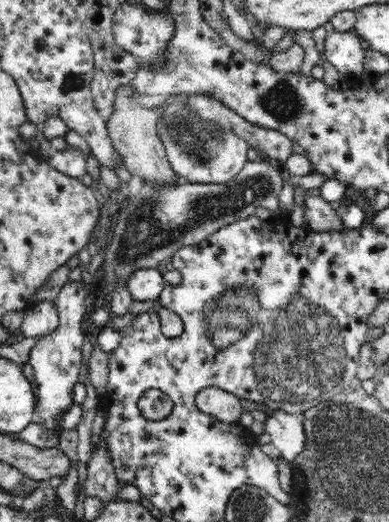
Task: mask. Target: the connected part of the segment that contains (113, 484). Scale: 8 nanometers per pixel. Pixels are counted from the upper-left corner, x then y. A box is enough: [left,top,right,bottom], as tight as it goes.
[83,440,123,503]

